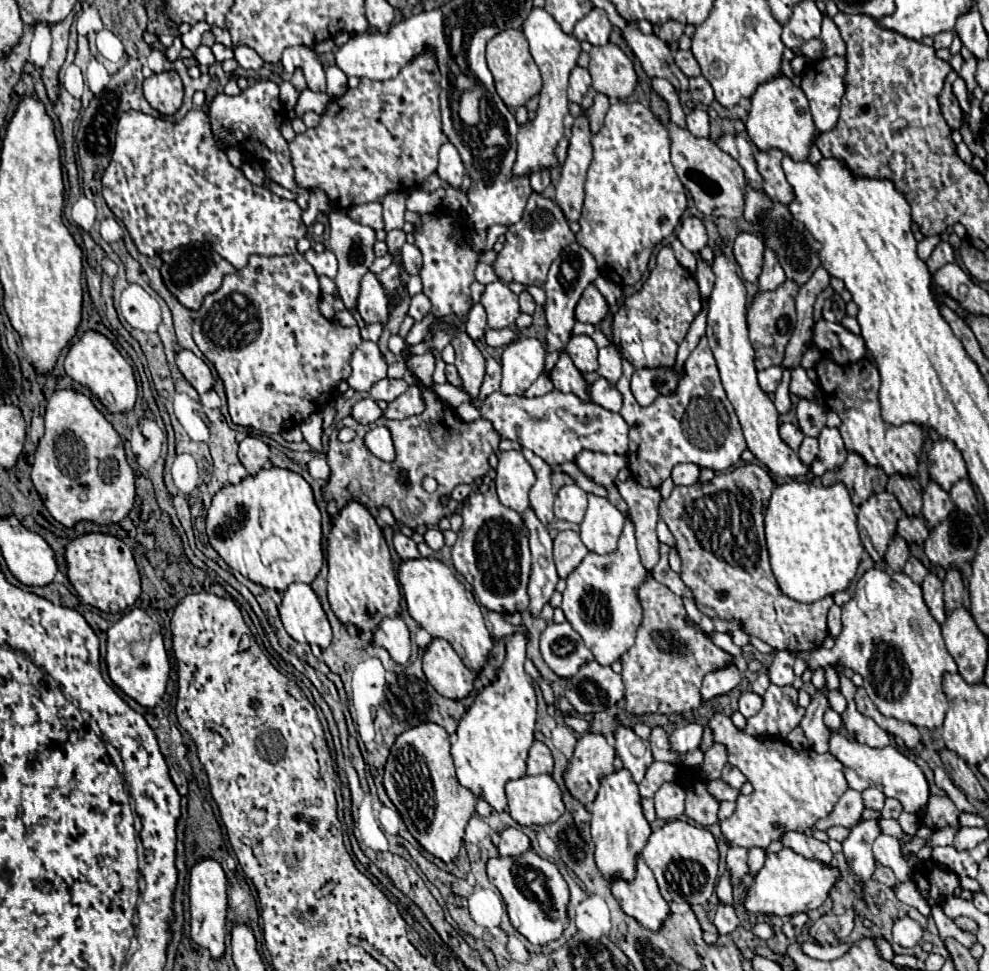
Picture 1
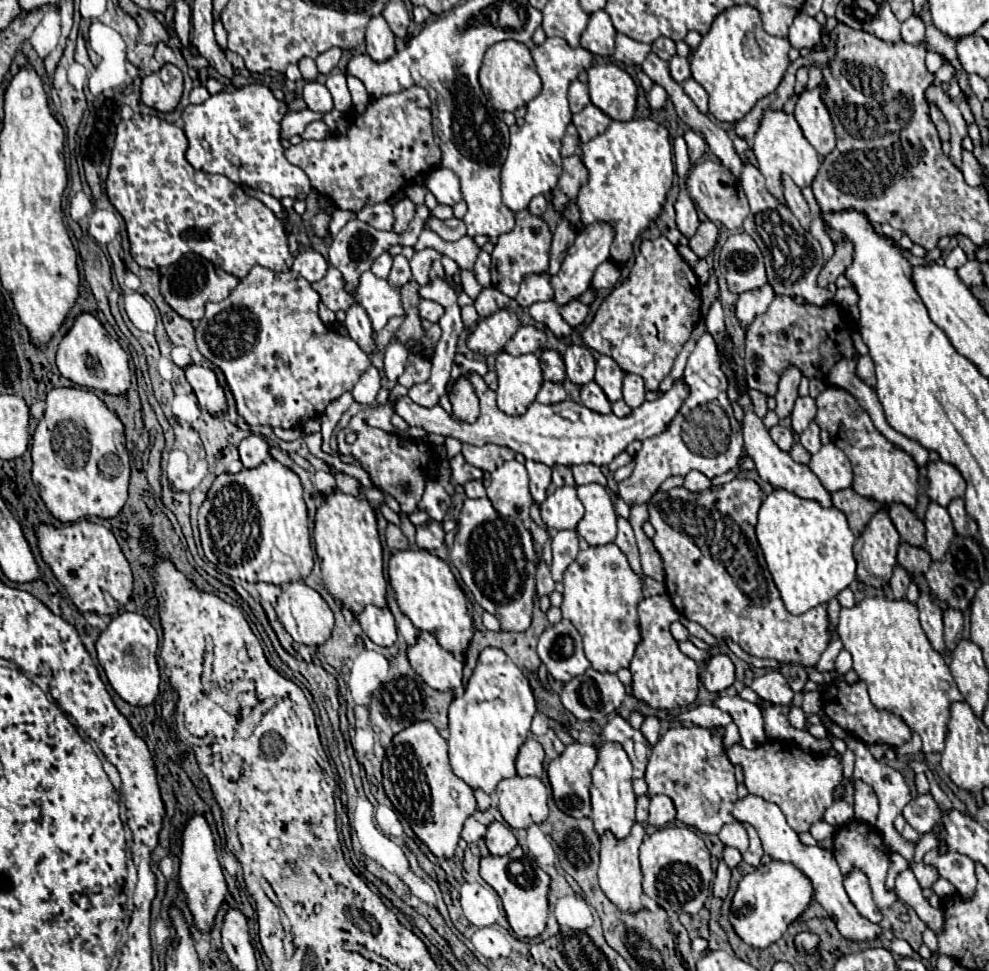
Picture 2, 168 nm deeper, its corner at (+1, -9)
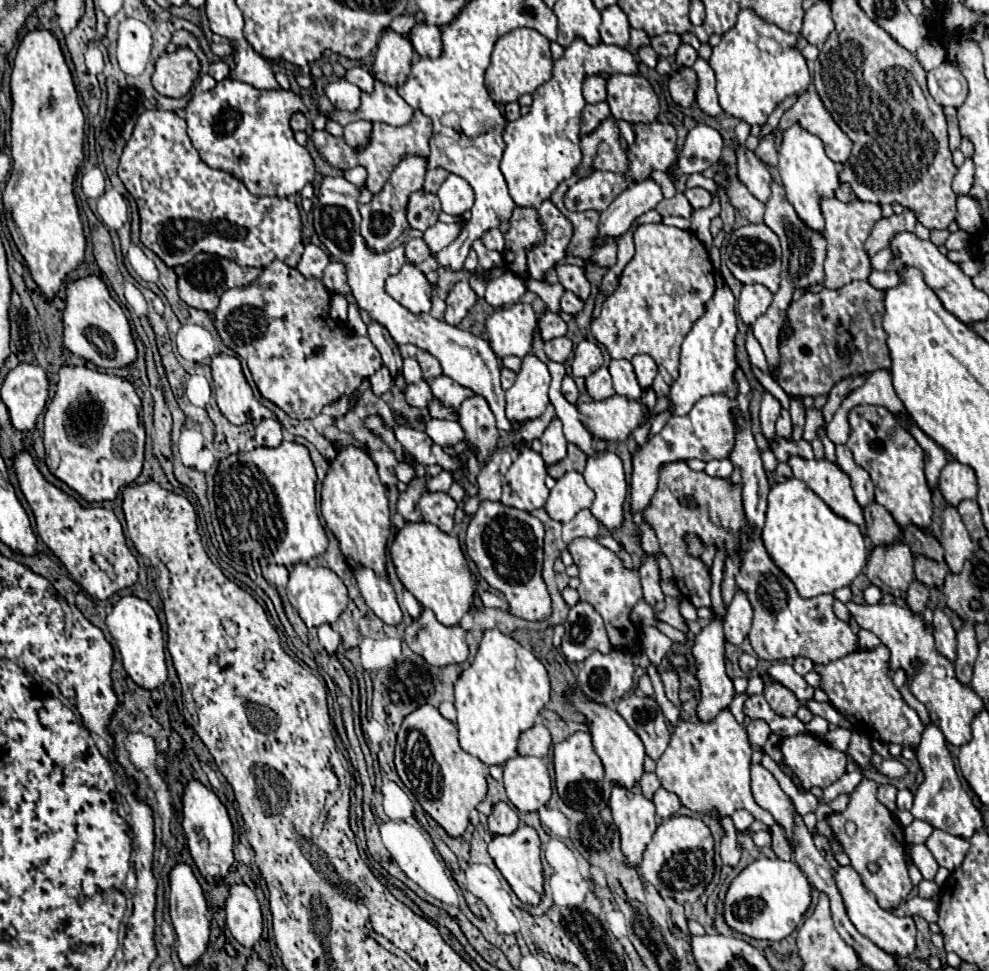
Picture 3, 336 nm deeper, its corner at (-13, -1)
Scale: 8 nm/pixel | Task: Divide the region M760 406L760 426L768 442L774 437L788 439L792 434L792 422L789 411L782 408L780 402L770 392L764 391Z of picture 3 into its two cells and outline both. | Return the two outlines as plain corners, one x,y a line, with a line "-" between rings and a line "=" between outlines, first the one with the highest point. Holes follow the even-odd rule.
764,391
760,406
760,426
762,434
768,442
772,442
775,437
775,422
780,415
781,405
770,392
=
786,408
780,410
780,415
775,422
775,437
788,439
792,434
792,422
789,411

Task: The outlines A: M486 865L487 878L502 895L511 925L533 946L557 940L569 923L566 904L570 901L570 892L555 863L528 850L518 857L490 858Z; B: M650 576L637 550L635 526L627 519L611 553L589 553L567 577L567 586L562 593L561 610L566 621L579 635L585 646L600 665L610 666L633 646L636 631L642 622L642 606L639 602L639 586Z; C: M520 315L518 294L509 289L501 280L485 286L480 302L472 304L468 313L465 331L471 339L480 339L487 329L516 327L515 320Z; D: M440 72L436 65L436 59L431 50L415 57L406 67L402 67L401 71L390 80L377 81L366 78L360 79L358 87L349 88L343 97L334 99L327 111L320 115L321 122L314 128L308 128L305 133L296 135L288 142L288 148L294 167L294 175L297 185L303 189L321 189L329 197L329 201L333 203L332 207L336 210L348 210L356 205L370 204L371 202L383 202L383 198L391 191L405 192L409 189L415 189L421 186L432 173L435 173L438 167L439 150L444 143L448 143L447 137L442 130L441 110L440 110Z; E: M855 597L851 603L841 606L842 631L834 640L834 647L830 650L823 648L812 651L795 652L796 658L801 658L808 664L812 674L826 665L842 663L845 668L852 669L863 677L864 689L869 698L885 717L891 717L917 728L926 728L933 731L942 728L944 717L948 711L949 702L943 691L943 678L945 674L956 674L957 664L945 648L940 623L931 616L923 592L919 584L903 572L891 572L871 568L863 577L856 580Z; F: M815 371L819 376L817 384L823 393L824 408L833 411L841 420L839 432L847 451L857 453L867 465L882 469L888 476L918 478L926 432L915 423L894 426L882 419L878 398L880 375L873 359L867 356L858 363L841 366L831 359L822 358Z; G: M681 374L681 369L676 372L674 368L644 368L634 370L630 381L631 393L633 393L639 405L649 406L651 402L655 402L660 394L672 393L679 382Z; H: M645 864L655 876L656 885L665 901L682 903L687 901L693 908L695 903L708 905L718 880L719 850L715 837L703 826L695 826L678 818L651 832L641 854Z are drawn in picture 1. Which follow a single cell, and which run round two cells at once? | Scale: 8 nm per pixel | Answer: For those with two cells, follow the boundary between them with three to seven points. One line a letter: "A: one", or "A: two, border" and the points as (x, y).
A: one
B: one
C: two, border (480, 301), (485, 309), (488, 328)
D: one
E: one
F: one
G: one
H: one

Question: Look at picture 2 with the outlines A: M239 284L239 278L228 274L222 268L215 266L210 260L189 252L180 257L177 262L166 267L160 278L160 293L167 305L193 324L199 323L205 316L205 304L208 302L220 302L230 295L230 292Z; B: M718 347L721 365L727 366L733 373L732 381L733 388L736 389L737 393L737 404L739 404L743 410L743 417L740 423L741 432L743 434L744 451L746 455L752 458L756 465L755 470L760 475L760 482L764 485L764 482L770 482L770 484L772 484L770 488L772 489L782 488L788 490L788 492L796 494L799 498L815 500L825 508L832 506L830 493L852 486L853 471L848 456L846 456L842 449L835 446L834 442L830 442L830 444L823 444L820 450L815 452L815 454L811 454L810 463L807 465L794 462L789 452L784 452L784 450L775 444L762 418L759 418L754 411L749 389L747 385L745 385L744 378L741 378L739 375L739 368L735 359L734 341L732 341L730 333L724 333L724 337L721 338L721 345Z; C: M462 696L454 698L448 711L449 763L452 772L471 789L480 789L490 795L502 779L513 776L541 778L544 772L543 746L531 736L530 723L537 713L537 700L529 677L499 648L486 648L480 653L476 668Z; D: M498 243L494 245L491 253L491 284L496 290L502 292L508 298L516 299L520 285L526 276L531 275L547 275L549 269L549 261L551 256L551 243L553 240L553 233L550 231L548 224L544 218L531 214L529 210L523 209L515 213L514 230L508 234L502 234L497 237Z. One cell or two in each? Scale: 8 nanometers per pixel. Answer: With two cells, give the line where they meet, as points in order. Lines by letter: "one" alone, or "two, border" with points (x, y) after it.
A: one
B: two, border (807, 464), (821, 485), (829, 493)
C: two, border (530, 735), (521, 744), (515, 757), (514, 764), (517, 774)
D: one

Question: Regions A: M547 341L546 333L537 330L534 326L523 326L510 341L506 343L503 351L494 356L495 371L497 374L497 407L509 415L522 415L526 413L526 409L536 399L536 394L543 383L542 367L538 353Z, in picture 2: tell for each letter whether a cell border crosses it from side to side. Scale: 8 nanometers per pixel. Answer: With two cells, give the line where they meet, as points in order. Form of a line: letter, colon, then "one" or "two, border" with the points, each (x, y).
A: two, border (503, 351), (513, 355), (530, 352), (537, 354)

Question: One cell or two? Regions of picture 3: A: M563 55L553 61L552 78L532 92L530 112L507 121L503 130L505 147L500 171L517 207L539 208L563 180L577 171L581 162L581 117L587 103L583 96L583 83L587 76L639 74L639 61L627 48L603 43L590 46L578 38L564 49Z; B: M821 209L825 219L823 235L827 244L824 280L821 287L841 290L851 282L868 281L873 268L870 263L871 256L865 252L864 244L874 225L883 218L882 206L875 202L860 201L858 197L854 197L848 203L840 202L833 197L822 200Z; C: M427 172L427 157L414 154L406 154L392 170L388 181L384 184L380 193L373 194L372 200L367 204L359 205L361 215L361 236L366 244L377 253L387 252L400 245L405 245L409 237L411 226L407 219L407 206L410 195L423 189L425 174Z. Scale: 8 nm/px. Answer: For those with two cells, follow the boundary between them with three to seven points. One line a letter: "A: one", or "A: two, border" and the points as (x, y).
A: one
B: one
C: one

